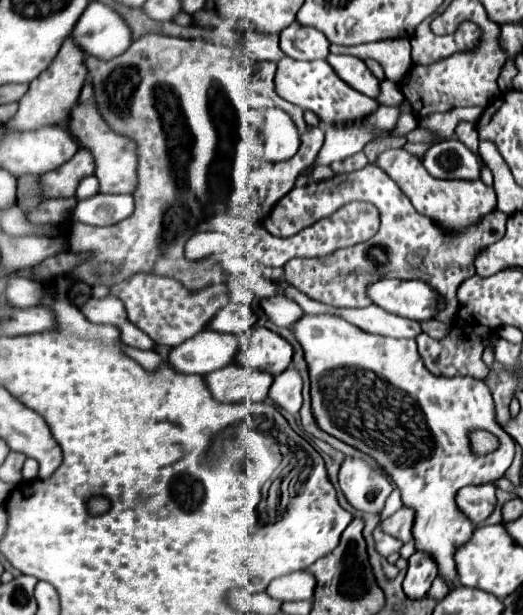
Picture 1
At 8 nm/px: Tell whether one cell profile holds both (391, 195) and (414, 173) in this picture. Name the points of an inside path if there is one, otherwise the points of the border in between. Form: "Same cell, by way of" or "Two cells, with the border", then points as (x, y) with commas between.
Two cells, with the border (376, 163), (379, 168), (382, 168), (397, 183), (403, 194), (411, 200), (411, 204), (417, 209), (417, 212), (427, 216)

